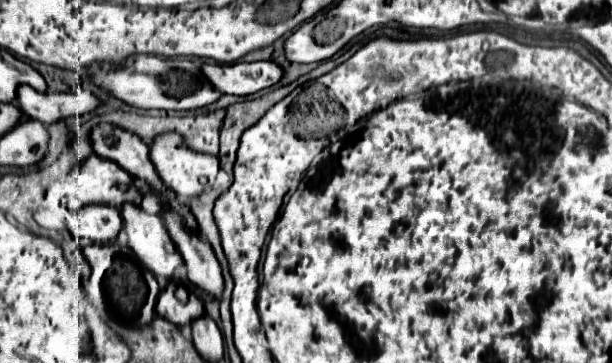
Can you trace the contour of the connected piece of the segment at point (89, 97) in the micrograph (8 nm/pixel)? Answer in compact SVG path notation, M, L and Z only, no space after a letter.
M22 86L16 98L18 108L24 116L42 122L44 126L68 118L68 116L82 116L94 110L100 102L90 90L78 92L36 92L30 86Z

